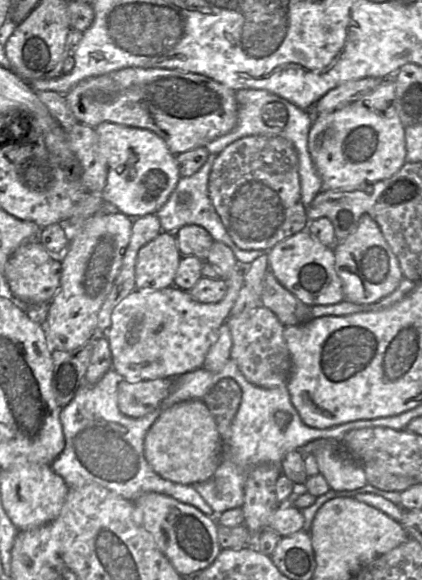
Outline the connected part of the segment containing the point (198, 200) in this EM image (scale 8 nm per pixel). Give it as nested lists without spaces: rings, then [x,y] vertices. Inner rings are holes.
[[[209,155],[206,163],[192,176],[181,177],[175,190],[172,192],[167,202],[159,209],[157,215],[163,232],[174,233],[186,225],[197,225],[204,228],[212,236],[214,241],[223,243],[232,250],[239,265],[245,271],[246,267],[250,266],[255,259],[266,252],[262,250],[244,251],[239,249],[233,243],[222,224],[222,221],[210,200],[208,192],[209,175],[216,156],[217,155]],[[182,193],[188,193],[191,195],[191,203],[189,206],[183,206],[179,203],[178,198]]]

